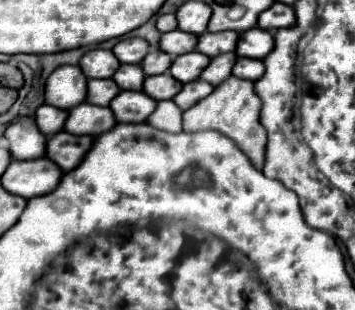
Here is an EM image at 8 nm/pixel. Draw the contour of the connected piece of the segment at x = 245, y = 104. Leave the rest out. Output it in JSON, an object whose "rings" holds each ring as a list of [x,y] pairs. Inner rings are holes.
{"rings":[[[231,75],[221,85],[217,85],[211,95],[207,95],[195,107],[183,113],[183,131],[195,133],[195,131],[205,131],[205,129],[217,129],[219,133],[233,139],[237,147],[251,159],[255,169],[261,171],[263,161],[265,161],[267,131],[259,121],[259,111],[261,111],[261,99],[253,91],[253,83]]]}

